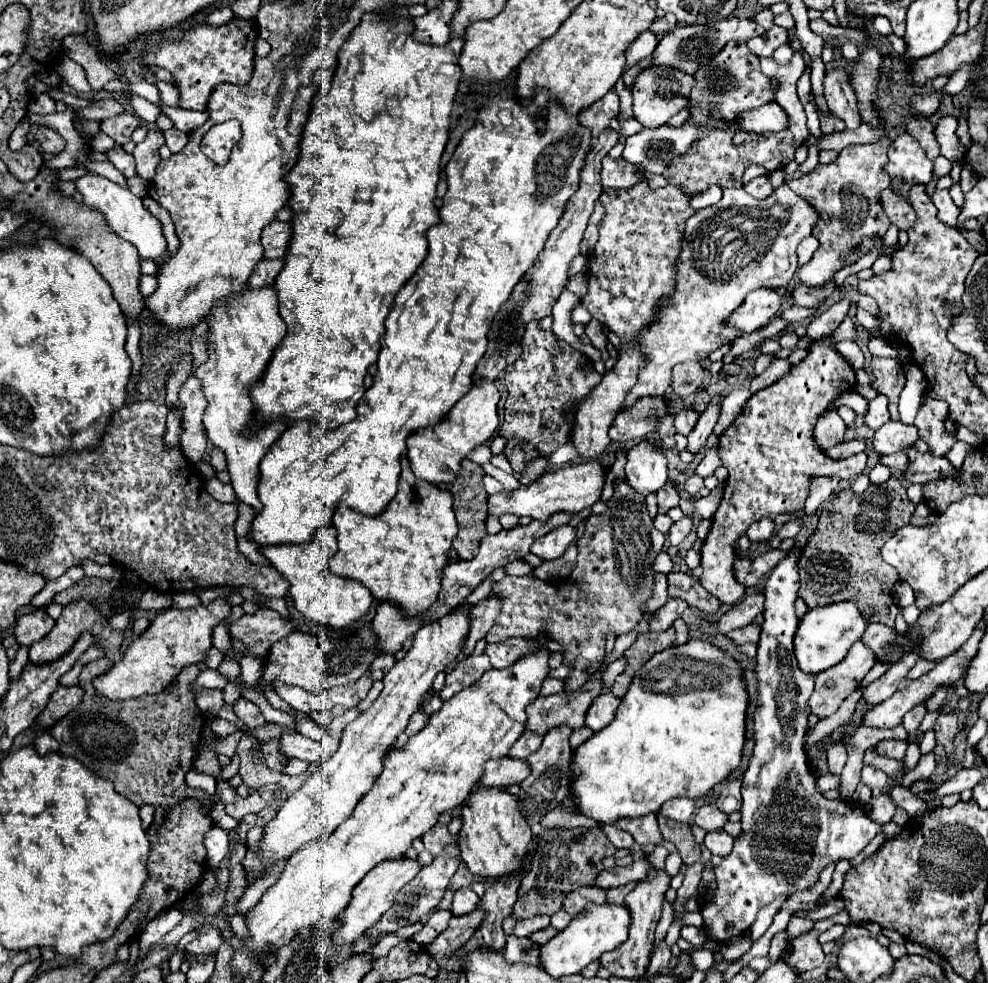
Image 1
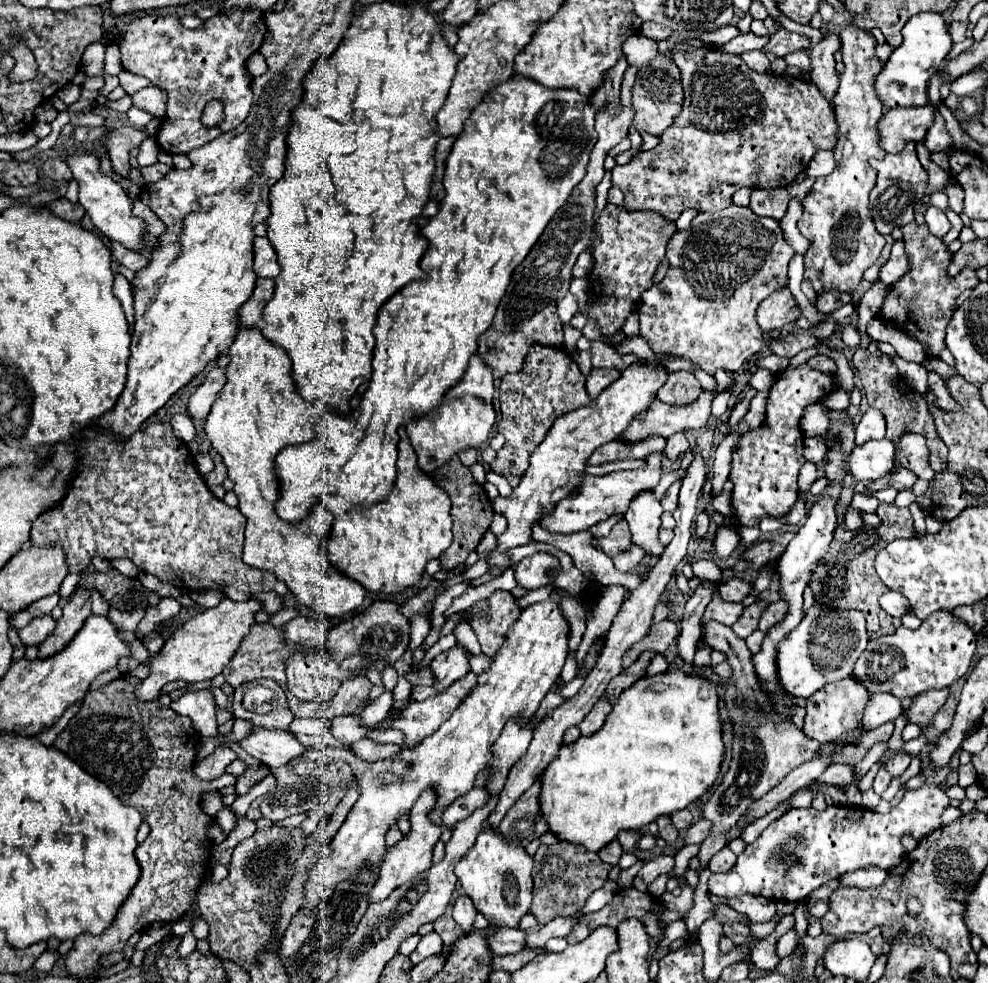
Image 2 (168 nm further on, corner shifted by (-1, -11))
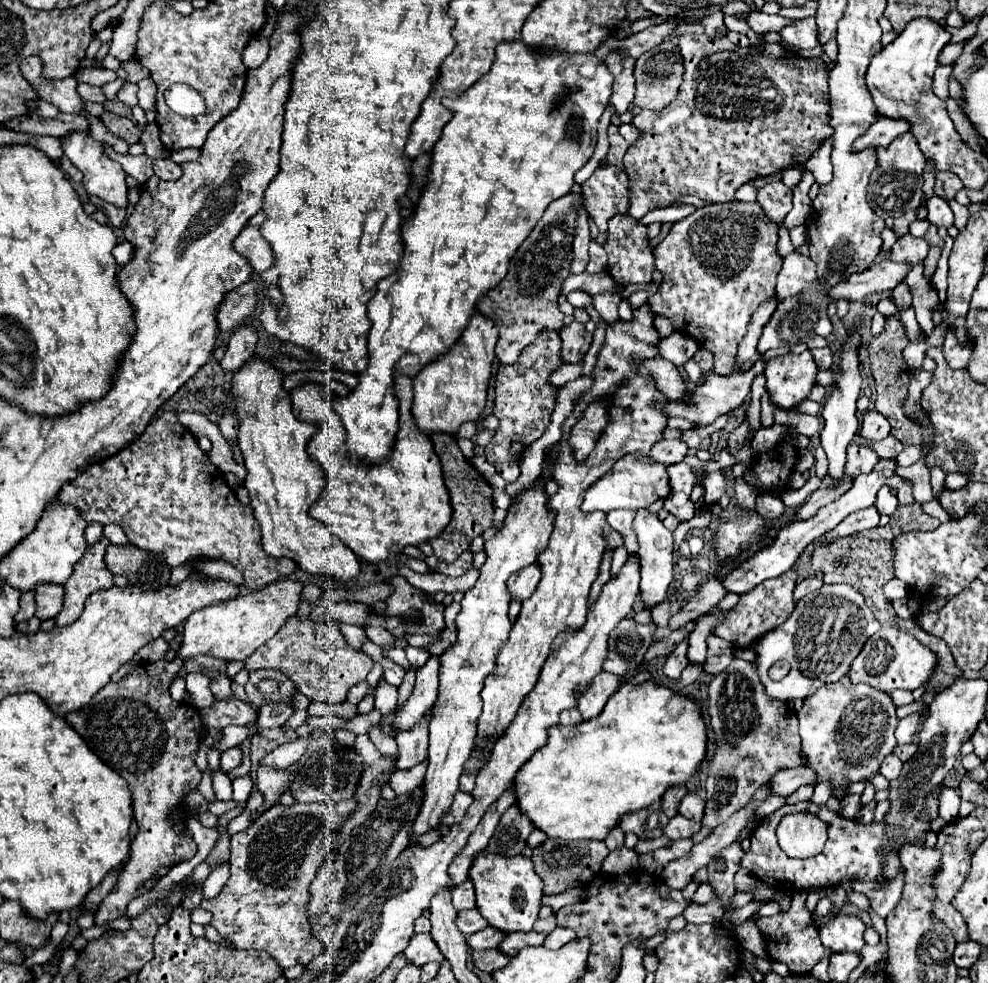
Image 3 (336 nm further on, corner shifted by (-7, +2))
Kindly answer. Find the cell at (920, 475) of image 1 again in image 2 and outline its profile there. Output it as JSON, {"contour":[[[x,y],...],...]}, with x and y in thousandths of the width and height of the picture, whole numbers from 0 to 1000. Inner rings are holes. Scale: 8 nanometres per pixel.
{"contour":[[[913,476],[909,480],[903,480],[899,484],[893,484],[891,488],[887,488],[887,492],[879,494],[881,503],[885,503],[887,498],[893,498],[897,492],[903,492],[907,498],[921,498],[927,492],[929,484],[925,484],[925,480],[921,480],[919,476]]]}

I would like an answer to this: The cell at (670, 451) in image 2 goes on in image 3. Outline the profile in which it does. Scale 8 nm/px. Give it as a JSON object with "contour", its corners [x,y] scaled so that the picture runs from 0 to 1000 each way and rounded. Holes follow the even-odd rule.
{"contour":[[[670,447],[656,461],[656,469],[664,469],[664,471],[670,471],[670,473],[676,475],[676,473],[692,469],[694,461],[696,461],[696,455],[694,455],[692,449],[688,449],[688,447],[680,447],[680,449],[678,447]]]}

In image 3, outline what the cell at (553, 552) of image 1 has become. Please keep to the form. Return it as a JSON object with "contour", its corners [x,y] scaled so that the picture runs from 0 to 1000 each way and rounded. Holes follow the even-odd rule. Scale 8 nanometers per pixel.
{"contour":[[[538,573],[536,577],[530,577],[528,581],[522,581],[518,585],[518,589],[514,589],[514,603],[518,611],[530,611],[538,605],[538,601],[543,599],[547,591],[547,579],[543,573]]]}

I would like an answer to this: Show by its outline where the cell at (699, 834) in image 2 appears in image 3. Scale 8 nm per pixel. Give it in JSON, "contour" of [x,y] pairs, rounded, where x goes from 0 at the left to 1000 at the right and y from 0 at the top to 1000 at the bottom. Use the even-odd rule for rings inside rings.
{"contour":[[[686,827],[684,831],[680,831],[680,833],[676,835],[676,839],[672,841],[672,849],[674,849],[676,854],[680,854],[680,856],[690,854],[690,851],[700,851],[704,845],[709,845],[709,839],[692,833],[688,827]]]}

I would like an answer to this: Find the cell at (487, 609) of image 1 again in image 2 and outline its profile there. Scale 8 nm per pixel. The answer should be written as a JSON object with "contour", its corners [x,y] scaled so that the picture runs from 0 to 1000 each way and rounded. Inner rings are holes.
{"contour":[[[462,655],[462,657],[457,657],[455,661],[443,665],[443,667],[437,671],[435,680],[437,680],[439,688],[441,688],[439,700],[441,700],[443,704],[451,702],[460,692],[464,692],[466,688],[470,688],[470,686],[476,682],[474,665],[476,665],[476,663],[472,661],[472,657]]]}

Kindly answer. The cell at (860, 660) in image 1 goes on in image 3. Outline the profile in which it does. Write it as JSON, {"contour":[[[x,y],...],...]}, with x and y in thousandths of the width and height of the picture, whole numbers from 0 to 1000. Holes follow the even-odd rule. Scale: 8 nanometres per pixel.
{"contour":[[[856,687],[848,695],[834,697],[826,707],[814,711],[806,727],[810,733],[814,778],[826,784],[826,797],[842,799],[846,813],[856,811],[860,797],[877,795],[889,786],[895,770],[907,760],[905,744],[909,729],[901,707],[879,697],[858,695]]]}

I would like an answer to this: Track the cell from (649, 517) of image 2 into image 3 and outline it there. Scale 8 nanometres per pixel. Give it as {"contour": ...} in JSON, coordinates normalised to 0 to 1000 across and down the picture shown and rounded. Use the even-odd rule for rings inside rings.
{"contour":[[[656,518],[644,520],[642,538],[646,542],[648,552],[648,575],[650,575],[650,591],[648,591],[648,611],[654,620],[660,620],[676,609],[676,597],[682,591],[682,565],[680,565],[680,542],[668,532],[666,524],[660,524]]]}

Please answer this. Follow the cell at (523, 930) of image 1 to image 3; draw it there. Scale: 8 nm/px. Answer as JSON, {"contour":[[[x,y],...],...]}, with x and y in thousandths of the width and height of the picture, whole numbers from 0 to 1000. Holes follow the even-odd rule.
{"contour":[[[492,943],[492,945],[476,951],[476,953],[472,955],[472,959],[474,959],[474,963],[476,963],[478,967],[488,967],[488,965],[500,965],[510,953],[512,953],[512,951],[510,951],[508,947],[502,947],[500,943]]]}

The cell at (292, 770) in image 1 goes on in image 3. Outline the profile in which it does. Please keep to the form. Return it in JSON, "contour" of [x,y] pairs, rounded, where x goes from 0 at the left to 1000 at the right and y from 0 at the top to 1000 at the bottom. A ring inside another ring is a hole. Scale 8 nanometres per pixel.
{"contour":[[[182,670],[144,674],[128,691],[123,691],[119,695],[109,695],[105,701],[101,701],[99,707],[91,713],[91,717],[87,717],[81,723],[75,723],[75,725],[67,727],[67,733],[83,748],[87,758],[109,780],[113,780],[119,788],[123,788],[132,797],[130,801],[132,801],[132,807],[134,807],[134,823],[136,823],[136,833],[140,837],[140,849],[134,856],[132,876],[123,884],[121,894],[119,894],[117,902],[113,904],[113,908],[107,910],[105,917],[101,919],[101,923],[97,927],[97,941],[105,941],[113,935],[126,933],[128,931],[128,921],[136,913],[144,910],[146,896],[156,892],[162,882],[174,882],[178,878],[194,874],[198,870],[198,858],[196,858],[194,849],[190,845],[180,847],[176,843],[176,833],[172,831],[172,827],[184,817],[186,809],[194,803],[198,803],[202,792],[204,792],[204,786],[196,776],[198,768],[200,768],[200,758],[202,758],[204,729],[202,729],[198,719],[190,717],[188,713],[176,713],[172,709],[172,703],[170,703],[172,693],[176,691],[176,687],[180,687],[182,681],[184,681]]]}

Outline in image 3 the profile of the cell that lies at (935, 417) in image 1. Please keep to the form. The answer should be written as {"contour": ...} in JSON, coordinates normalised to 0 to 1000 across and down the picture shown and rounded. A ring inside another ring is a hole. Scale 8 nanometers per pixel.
{"contour":[[[897,445],[893,449],[883,451],[881,455],[887,459],[887,463],[891,463],[891,467],[901,467],[901,465],[907,465],[913,459],[915,453],[905,445]]]}

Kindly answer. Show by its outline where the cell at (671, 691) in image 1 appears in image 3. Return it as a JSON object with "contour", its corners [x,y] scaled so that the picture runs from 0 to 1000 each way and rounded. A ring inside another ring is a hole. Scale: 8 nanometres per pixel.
{"contour":[[[652,693],[648,697],[632,695],[615,711],[615,715],[611,717],[611,723],[603,731],[589,733],[589,736],[585,736],[581,740],[563,738],[563,740],[557,740],[555,742],[555,756],[547,764],[543,764],[538,768],[538,772],[534,772],[534,776],[530,776],[530,780],[526,780],[526,784],[520,790],[520,797],[522,797],[522,819],[526,821],[526,825],[530,825],[530,829],[534,829],[534,833],[538,835],[538,839],[543,843],[551,845],[559,854],[575,854],[575,856],[585,856],[585,854],[611,854],[615,849],[615,845],[626,839],[626,835],[630,833],[630,829],[634,829],[638,825],[652,823],[652,821],[668,815],[670,809],[672,809],[672,805],[676,801],[680,801],[684,797],[694,797],[702,788],[702,784],[709,780],[713,768],[715,768],[715,740],[713,740],[713,733],[711,733],[711,727],[709,727],[709,719],[706,719],[706,715],[702,711],[684,707],[678,701],[666,699],[666,697],[658,695],[658,693]]]}

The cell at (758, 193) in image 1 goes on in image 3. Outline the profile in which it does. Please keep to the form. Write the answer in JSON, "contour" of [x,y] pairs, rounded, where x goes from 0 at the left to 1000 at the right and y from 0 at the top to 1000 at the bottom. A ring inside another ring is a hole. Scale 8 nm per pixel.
{"contour":[[[783,184],[773,188],[767,194],[767,202],[769,211],[773,213],[773,217],[777,219],[777,223],[781,223],[783,227],[791,227],[794,221],[798,219],[798,215],[802,213],[802,194],[791,186],[791,184]]]}

